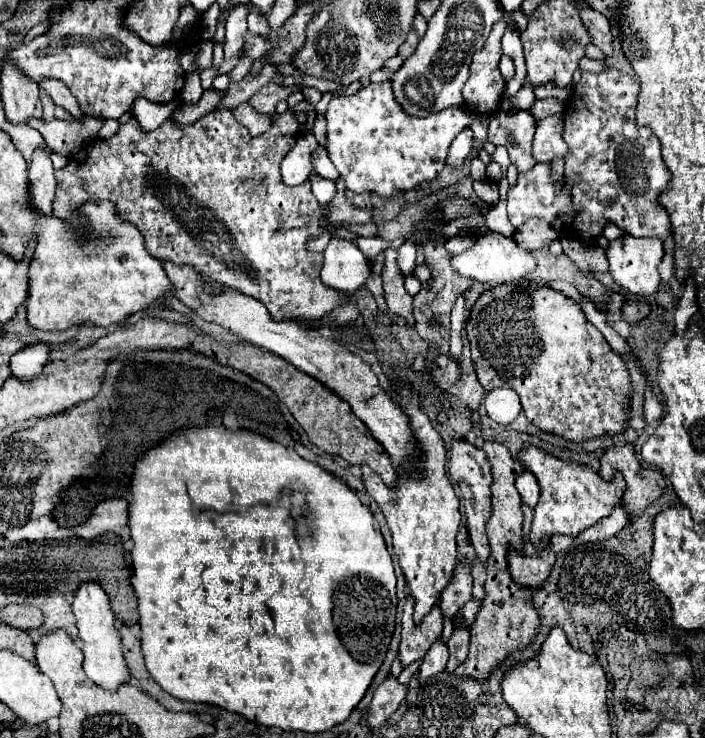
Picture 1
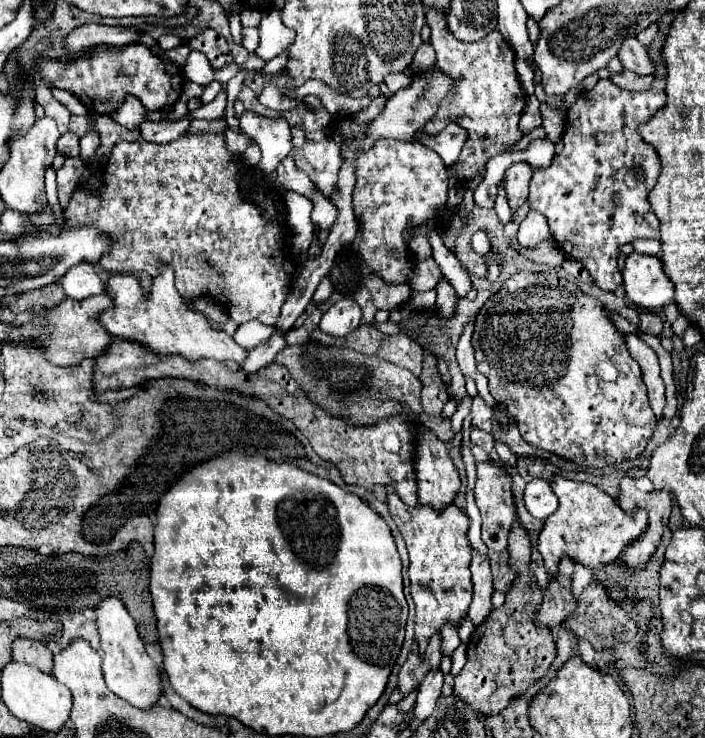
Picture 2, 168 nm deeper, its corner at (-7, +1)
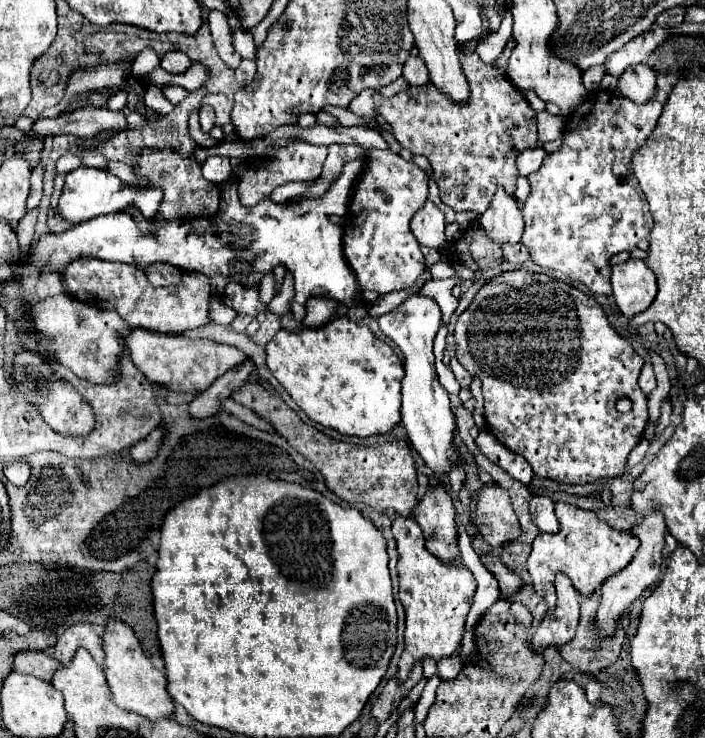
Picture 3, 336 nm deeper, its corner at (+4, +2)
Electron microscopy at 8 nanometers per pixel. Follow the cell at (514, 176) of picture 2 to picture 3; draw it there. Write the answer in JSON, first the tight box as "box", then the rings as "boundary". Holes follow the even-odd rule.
{"box":[480,187,524,243],"boundary":[[[504,187],[496,189],[494,199],[486,213],[480,217],[480,225],[488,231],[488,235],[500,243],[518,243],[524,231],[522,211],[514,197],[510,197]]]}

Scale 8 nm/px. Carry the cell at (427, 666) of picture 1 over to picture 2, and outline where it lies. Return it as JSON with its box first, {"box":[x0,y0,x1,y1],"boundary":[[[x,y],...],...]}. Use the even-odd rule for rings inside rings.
{"box":[413,668,443,722],"boundary":[[[435,668],[427,674],[423,684],[419,686],[417,702],[415,702],[415,710],[413,710],[413,718],[417,722],[425,722],[431,716],[431,712],[435,710],[435,704],[441,696],[441,686],[443,686],[443,674],[441,674],[441,670]]]}

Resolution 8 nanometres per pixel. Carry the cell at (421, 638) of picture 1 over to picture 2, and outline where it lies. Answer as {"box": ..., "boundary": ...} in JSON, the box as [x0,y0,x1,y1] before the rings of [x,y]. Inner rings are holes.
{"box":[399,634,441,696],"boundary":[[[435,634],[427,646],[425,656],[419,656],[417,650],[413,650],[407,658],[407,662],[401,666],[399,670],[399,692],[403,696],[407,696],[409,692],[413,692],[415,688],[419,688],[419,684],[423,682],[425,674],[433,668],[439,666],[441,662],[441,652],[439,652],[439,644],[441,636]]]}

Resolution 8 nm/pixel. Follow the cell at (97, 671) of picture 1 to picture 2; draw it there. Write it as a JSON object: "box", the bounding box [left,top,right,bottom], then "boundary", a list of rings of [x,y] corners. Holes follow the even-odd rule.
{"box":[97,596,163,710],"boundary":[[[111,596],[99,604],[97,626],[101,636],[101,648],[103,648],[103,674],[105,674],[107,688],[119,698],[127,700],[131,706],[137,706],[143,710],[147,710],[149,706],[155,706],[159,702],[159,696],[163,694],[163,686],[161,686],[163,670],[149,658],[145,644],[139,638],[137,624],[131,618],[131,614],[125,610],[119,598]]]}

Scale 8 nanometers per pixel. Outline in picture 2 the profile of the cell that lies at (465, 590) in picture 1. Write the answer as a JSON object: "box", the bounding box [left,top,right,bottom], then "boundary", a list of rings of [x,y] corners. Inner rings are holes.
{"box":[441,626,461,656],"boundary":[[[443,626],[443,630],[441,630],[441,654],[451,656],[459,644],[461,644],[461,640],[459,640],[459,634],[455,632],[455,628]]]}

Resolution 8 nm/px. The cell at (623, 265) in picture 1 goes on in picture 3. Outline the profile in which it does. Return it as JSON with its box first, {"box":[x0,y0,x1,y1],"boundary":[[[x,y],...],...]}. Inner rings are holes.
{"box":[610,259,658,319],"boundary":[[[628,259],[626,263],[614,265],[610,283],[616,305],[628,319],[646,311],[658,293],[656,275],[642,259]]]}

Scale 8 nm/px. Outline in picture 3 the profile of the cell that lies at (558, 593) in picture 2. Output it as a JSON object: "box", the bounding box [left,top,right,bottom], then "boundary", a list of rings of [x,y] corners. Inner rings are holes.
{"box":[532,573,580,649],"boundary":[[[556,573],[556,609],[546,613],[536,633],[532,637],[534,649],[544,649],[548,645],[560,647],[574,637],[578,617],[580,617],[580,593],[574,589],[572,581],[564,573]]]}

